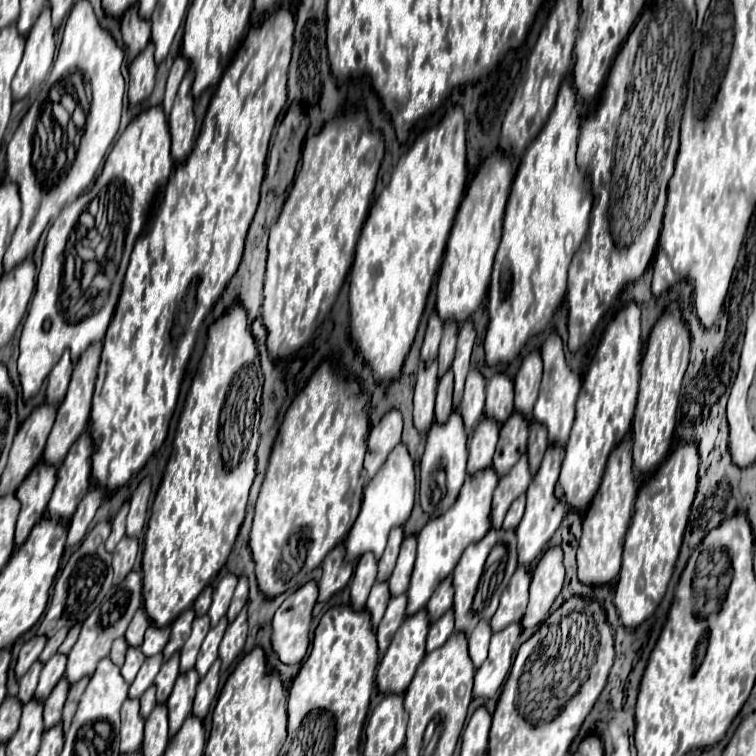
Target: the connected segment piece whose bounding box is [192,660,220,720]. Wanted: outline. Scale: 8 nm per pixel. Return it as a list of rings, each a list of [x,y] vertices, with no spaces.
[[[216,660],[210,668],[210,672],[200,680],[198,684],[198,692],[196,692],[196,700],[194,700],[194,716],[204,720],[210,706],[212,706],[212,700],[216,698],[218,694],[218,670],[220,670],[220,660]]]

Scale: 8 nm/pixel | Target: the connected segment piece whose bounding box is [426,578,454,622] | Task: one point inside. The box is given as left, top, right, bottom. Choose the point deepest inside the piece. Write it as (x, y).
(441, 602)

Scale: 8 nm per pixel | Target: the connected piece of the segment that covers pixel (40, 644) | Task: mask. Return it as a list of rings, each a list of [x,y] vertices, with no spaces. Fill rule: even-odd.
[[[34,636],[32,640],[28,640],[28,642],[22,646],[20,656],[18,656],[18,662],[16,662],[16,668],[14,668],[18,680],[20,680],[20,678],[28,672],[28,668],[38,660],[38,656],[40,656],[42,650],[44,650],[44,646],[46,646],[46,638],[44,638],[44,636]]]

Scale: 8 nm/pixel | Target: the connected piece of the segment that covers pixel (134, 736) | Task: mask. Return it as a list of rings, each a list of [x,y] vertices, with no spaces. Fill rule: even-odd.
[[[126,700],[122,706],[122,730],[120,730],[120,752],[138,752],[144,738],[144,720],[140,716],[138,700]]]

